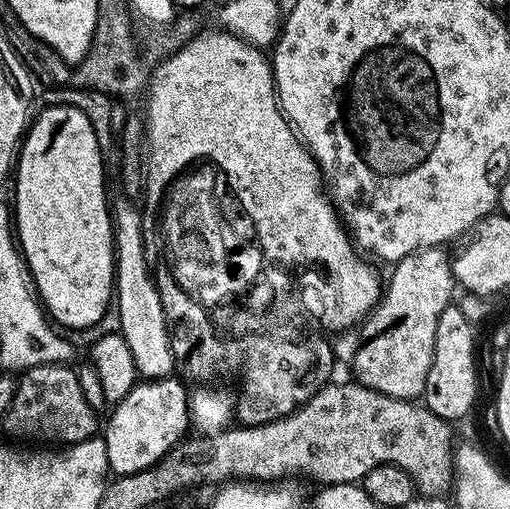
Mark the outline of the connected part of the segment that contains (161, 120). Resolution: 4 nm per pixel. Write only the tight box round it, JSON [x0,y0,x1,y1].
[145,29,381,327]

